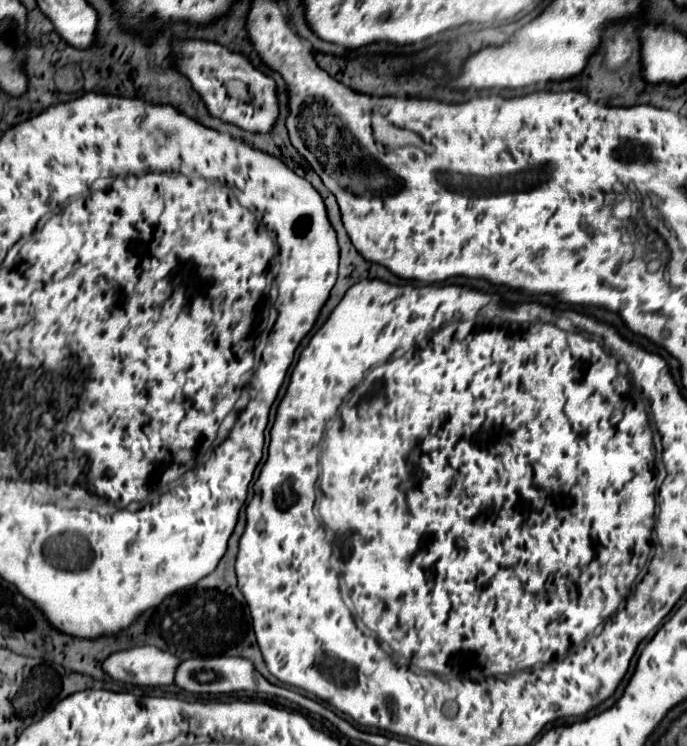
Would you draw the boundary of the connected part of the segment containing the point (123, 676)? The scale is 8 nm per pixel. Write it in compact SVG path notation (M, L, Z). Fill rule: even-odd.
M134 647L110 655L104 661L104 671L122 683L132 685L172 685L176 667L182 661L158 647Z

